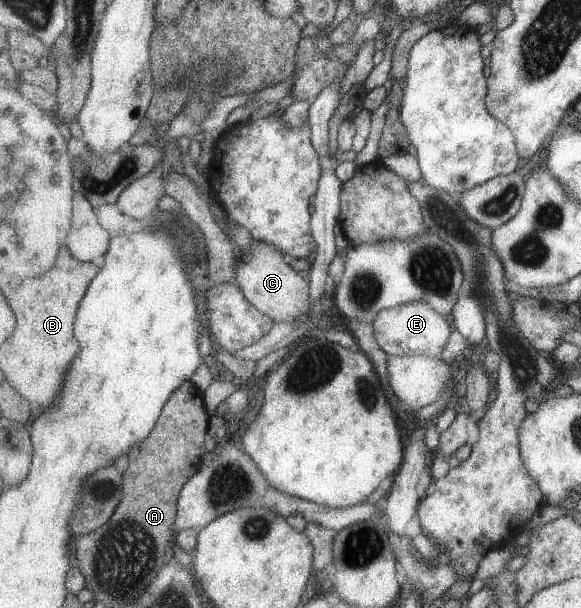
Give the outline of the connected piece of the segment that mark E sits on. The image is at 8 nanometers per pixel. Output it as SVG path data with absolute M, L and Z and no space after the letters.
M413 300L406 304L383 309L375 318L374 326L377 341L389 356L429 356L430 358L438 360L454 330L451 317L447 317L441 312L438 312L430 303L423 300Z

